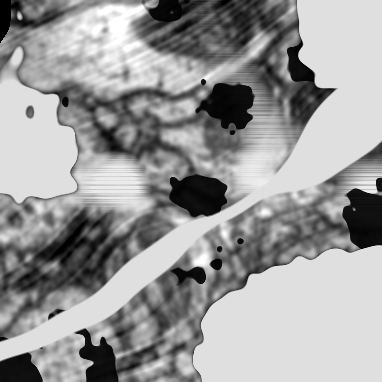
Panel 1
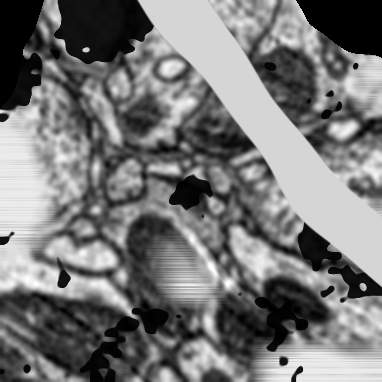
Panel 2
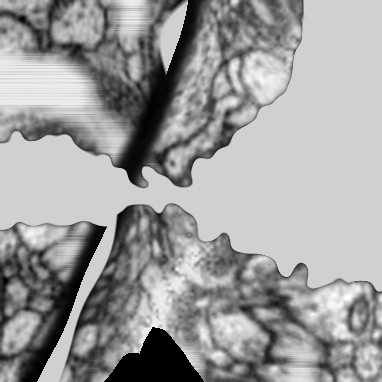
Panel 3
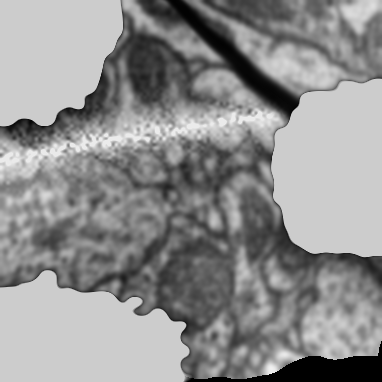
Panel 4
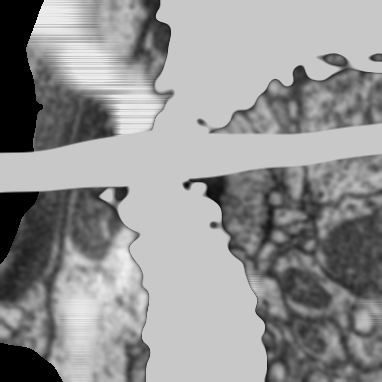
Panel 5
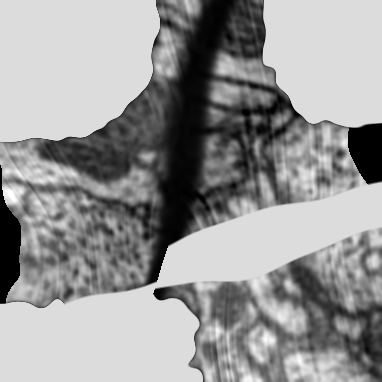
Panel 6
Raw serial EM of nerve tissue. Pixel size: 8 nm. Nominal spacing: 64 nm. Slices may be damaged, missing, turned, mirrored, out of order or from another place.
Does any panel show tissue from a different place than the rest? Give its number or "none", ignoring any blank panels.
3

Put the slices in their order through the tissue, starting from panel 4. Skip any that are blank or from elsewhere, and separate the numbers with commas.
4, 5, 1, 6, 2

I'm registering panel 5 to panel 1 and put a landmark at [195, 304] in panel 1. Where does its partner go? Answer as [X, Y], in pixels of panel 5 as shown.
[322, 286]

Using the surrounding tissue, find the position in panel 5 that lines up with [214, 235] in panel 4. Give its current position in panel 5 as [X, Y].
[320, 248]

